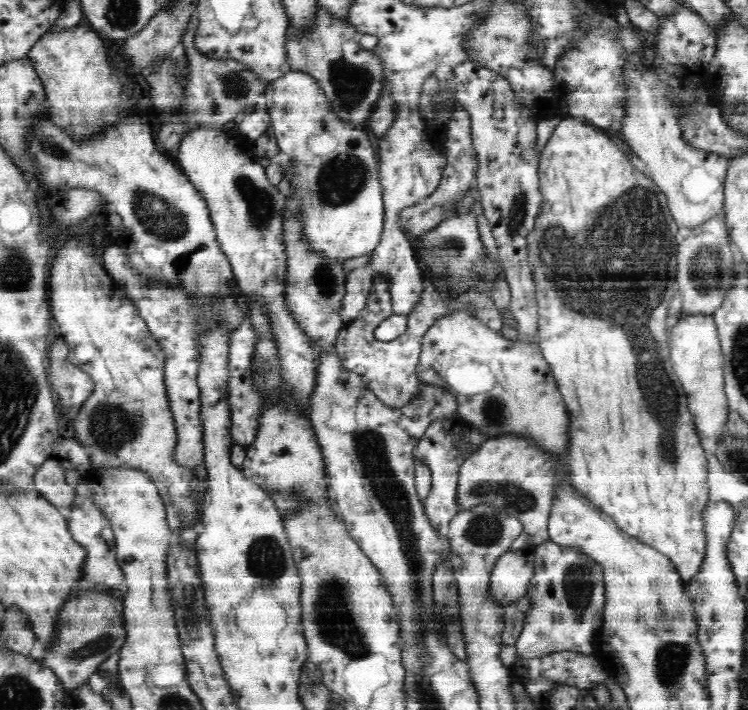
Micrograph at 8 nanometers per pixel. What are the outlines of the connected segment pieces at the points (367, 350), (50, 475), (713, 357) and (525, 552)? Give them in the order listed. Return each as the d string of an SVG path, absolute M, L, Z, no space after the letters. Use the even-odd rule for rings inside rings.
M378 275L374 277L366 308L362 310L355 318L345 322L342 330L338 332L335 340L335 352L341 360L342 366L358 374L363 383L385 404L392 408L400 408L404 404L410 403L421 392L421 383L417 378L415 368L419 363L421 354L422 338L428 328L442 316L454 312L454 310L463 310L468 314L475 315L476 310L467 299L460 301L448 301L446 297L440 295L435 285L429 278L423 279L424 292L420 296L420 302L414 306L414 310L408 317L408 328L406 332L391 340L382 342L376 340L374 330L376 326L389 316L394 314L391 294L389 293L389 284L385 277Z
M46 459L44 464L34 472L33 488L46 500L65 513L74 504L75 485L66 483L64 467L56 459Z
M681 314L680 320L669 328L667 342L675 375L684 386L684 394L690 404L690 415L693 416L696 433L718 442L726 433L725 426L730 410L725 395L723 353L715 320L712 315Z
M532 544L525 549L509 551L498 558L497 564L493 567L490 578L491 598L501 605L514 602L527 594L528 588L534 578L534 547Z

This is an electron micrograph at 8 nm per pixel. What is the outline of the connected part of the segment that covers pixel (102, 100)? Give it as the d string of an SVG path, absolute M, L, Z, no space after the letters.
M86 22L76 28L46 32L27 56L45 86L49 120L74 141L84 143L102 136L106 128L114 127L134 112L134 101L110 64L102 37Z

